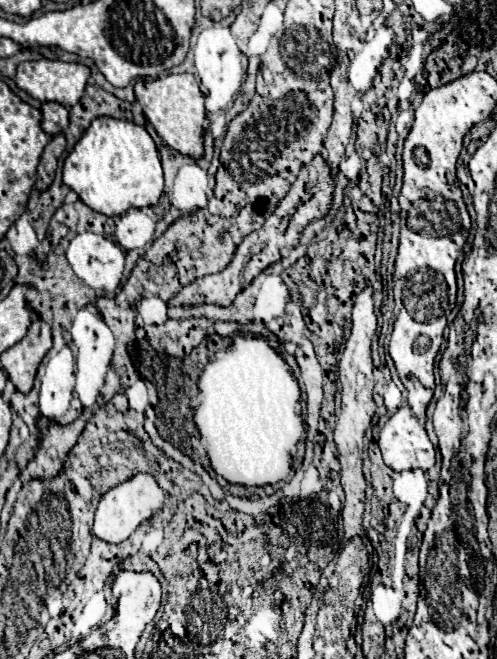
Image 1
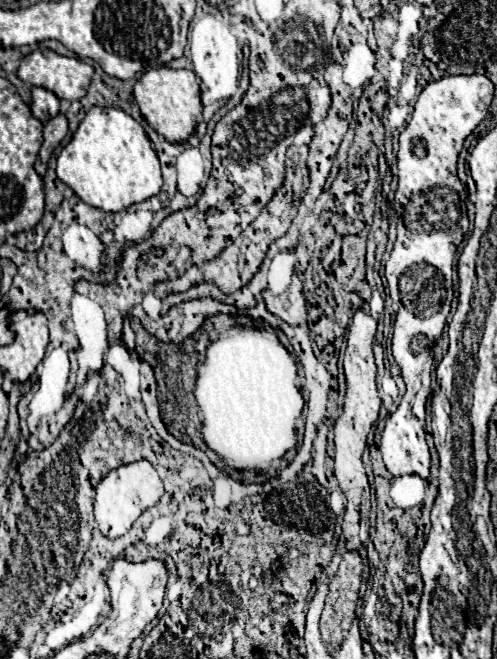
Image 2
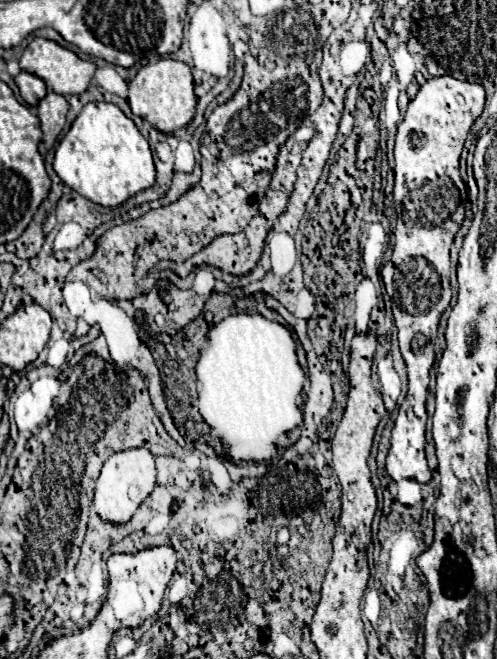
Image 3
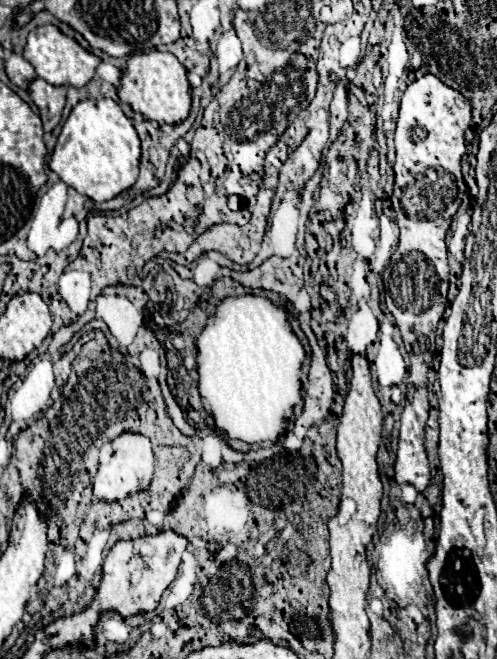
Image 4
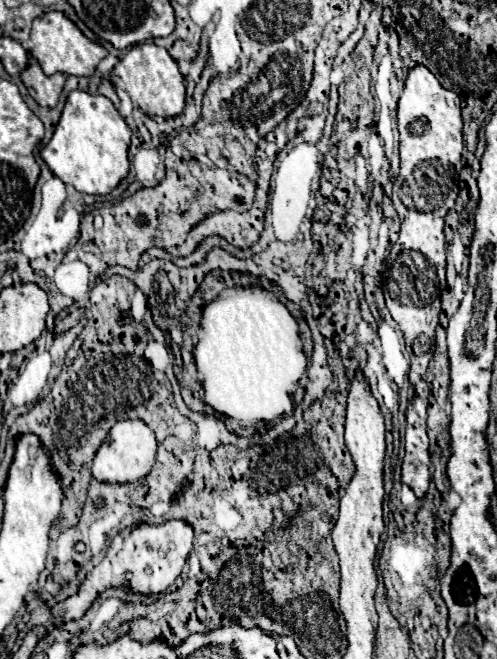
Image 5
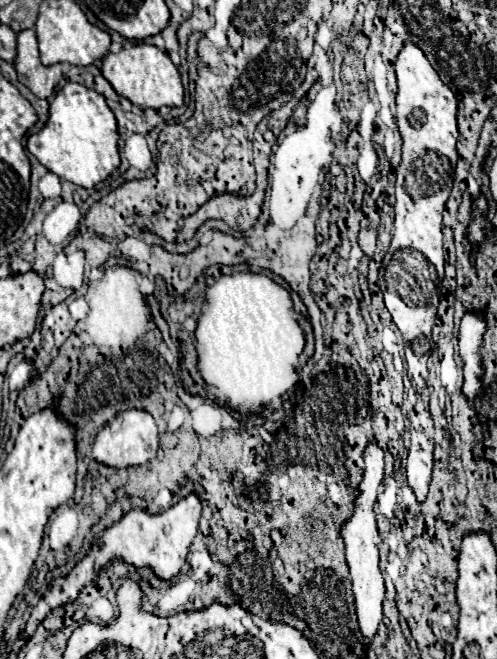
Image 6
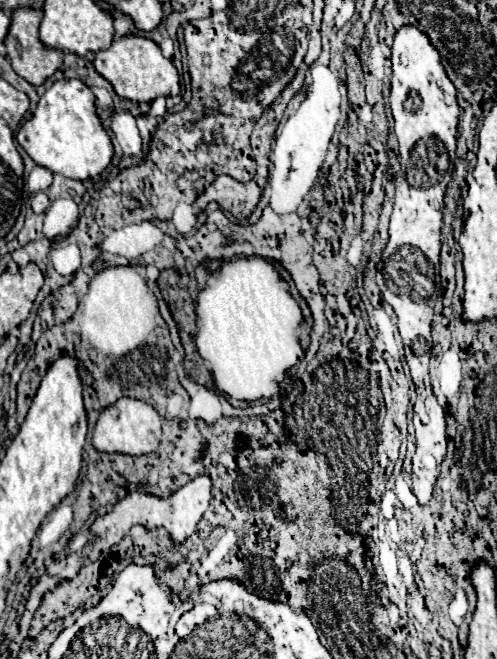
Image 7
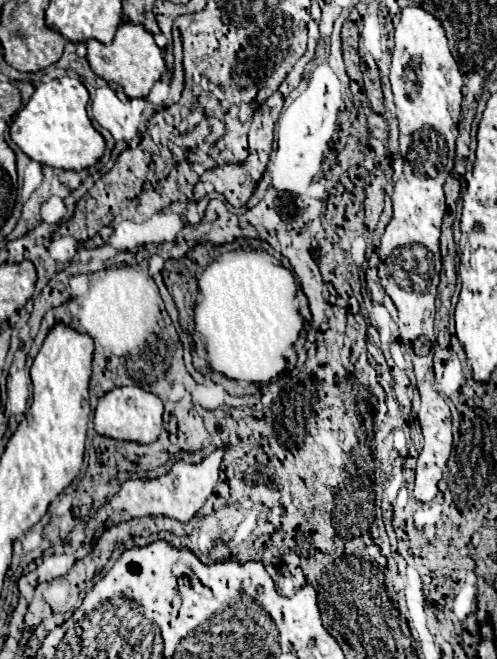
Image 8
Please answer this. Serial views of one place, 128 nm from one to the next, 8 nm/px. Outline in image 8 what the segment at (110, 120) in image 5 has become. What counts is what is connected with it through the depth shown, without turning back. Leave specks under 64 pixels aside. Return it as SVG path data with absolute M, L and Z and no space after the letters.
M62 76L40 82L28 104L14 116L10 126L12 142L32 160L64 170L82 170L92 166L104 154L104 138L94 130L88 114L88 90L78 78Z

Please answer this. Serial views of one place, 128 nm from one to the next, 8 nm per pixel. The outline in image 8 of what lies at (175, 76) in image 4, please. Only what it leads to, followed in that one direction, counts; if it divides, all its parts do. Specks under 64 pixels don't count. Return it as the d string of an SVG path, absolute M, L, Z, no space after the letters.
M122 22L116 30L114 40L104 46L98 40L88 40L88 62L90 68L104 78L106 82L120 84L124 88L124 94L128 98L146 98L154 86L154 82L162 76L164 72L164 58L162 50L156 46L152 34L142 26L142 24L132 24L132 22Z

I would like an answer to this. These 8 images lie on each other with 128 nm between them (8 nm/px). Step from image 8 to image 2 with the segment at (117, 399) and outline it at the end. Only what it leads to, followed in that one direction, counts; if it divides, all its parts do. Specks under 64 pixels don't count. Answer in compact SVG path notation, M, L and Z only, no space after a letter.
M136 460L132 464L124 464L108 472L100 484L96 486L96 498L94 498L94 516L100 532L108 538L124 536L130 526L136 522L136 518L150 508L154 502L160 500L164 488L162 480L158 476L158 470L148 460Z

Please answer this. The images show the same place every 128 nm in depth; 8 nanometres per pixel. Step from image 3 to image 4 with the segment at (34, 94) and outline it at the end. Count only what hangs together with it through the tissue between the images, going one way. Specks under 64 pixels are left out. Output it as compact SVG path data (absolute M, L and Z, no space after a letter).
M12 52L10 58L6 60L6 74L12 84L16 84L24 90L28 90L28 84L36 78L32 64L28 64L28 60L24 60L24 56L16 54L16 52Z

